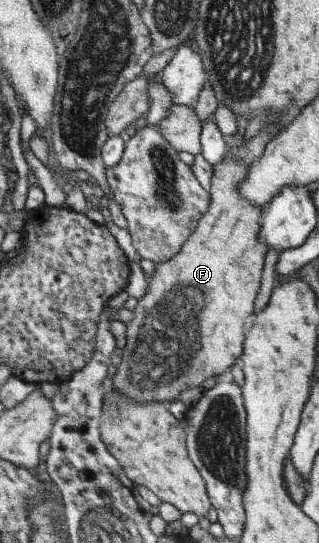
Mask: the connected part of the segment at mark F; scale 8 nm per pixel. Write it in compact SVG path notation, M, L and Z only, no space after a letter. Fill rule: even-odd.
M231 151L222 161L214 168L210 209L202 216L197 230L180 253L169 262L157 265L156 271L147 275L147 293L134 310L135 318L126 324L127 345L109 385L115 392L136 401L169 403L178 399L180 392L201 386L211 376L223 374L243 353L247 323L254 314L265 270L265 256L269 252L269 246L259 242L265 208L255 206L240 193L240 184L247 179L250 165L235 160Z

